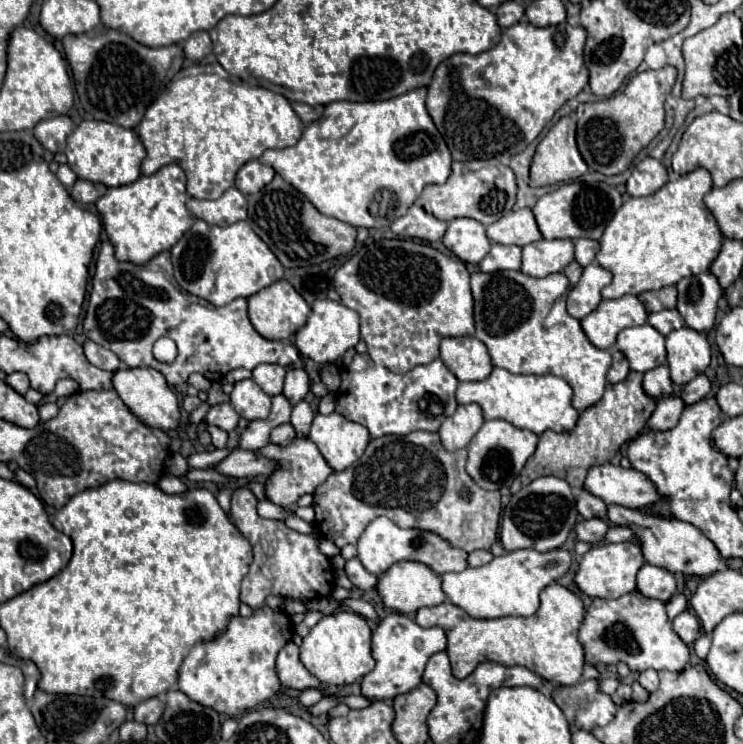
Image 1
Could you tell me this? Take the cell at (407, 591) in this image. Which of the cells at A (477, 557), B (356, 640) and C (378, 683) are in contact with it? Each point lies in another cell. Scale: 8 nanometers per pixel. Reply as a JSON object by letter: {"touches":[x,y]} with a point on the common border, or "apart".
{"A":"apart","B":"apart","C":{"touches":[403,613]}}

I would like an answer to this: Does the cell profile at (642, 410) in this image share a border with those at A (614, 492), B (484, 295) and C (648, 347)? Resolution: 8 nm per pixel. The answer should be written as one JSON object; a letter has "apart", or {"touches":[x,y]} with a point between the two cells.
{"A":{"touches":[588,469]},"B":{"touches":[595,402]},"C":{"touches":[638,371]}}

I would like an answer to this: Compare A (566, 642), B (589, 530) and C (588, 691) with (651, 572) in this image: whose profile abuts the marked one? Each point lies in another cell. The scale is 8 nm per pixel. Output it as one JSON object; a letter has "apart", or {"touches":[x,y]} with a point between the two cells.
{"A":"apart","B":"apart","C":"apart"}

